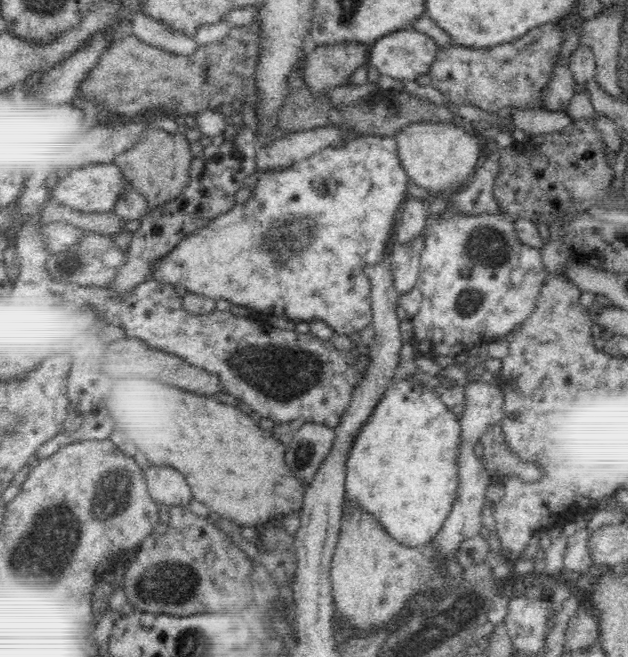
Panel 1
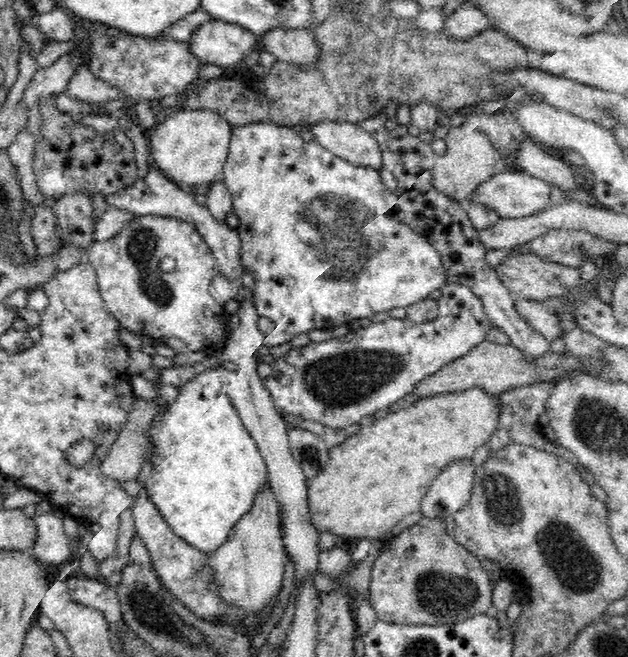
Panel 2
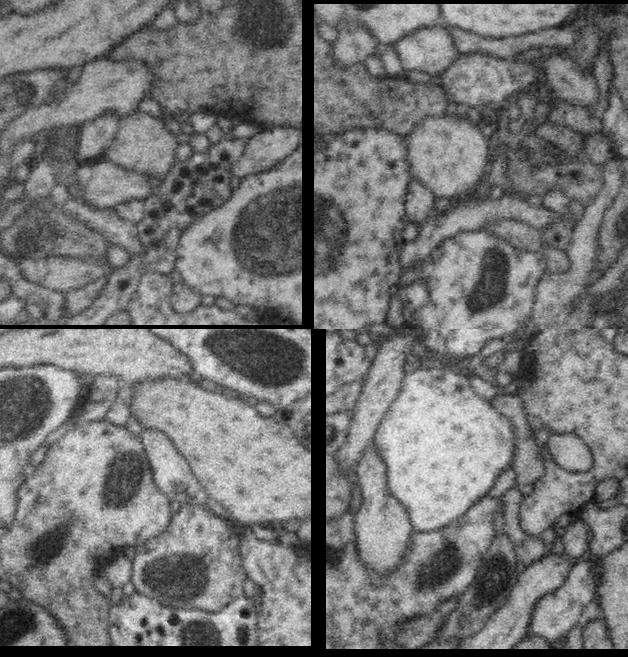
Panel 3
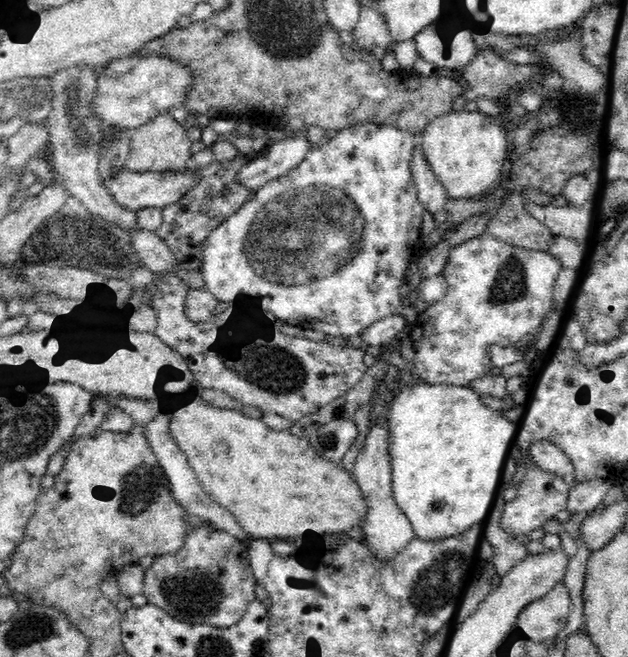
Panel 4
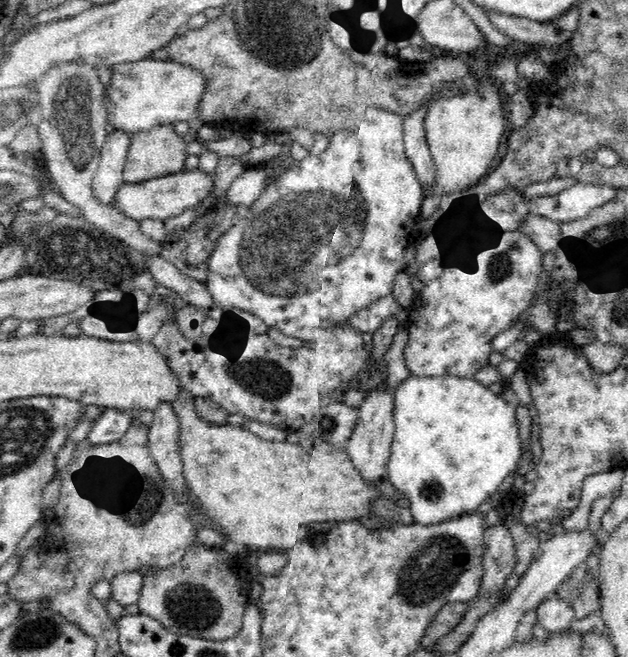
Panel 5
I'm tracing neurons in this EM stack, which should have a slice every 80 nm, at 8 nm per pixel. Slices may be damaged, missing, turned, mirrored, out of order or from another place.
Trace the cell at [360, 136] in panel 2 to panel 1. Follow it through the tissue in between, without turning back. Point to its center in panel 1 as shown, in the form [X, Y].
[281, 154]

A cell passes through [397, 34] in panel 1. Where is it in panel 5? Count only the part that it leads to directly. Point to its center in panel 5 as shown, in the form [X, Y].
[444, 26]

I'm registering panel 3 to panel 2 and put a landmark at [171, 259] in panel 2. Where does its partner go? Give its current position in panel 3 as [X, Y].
[462, 270]

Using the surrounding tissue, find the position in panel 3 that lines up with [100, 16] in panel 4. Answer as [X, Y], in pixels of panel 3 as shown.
[85, 12]

